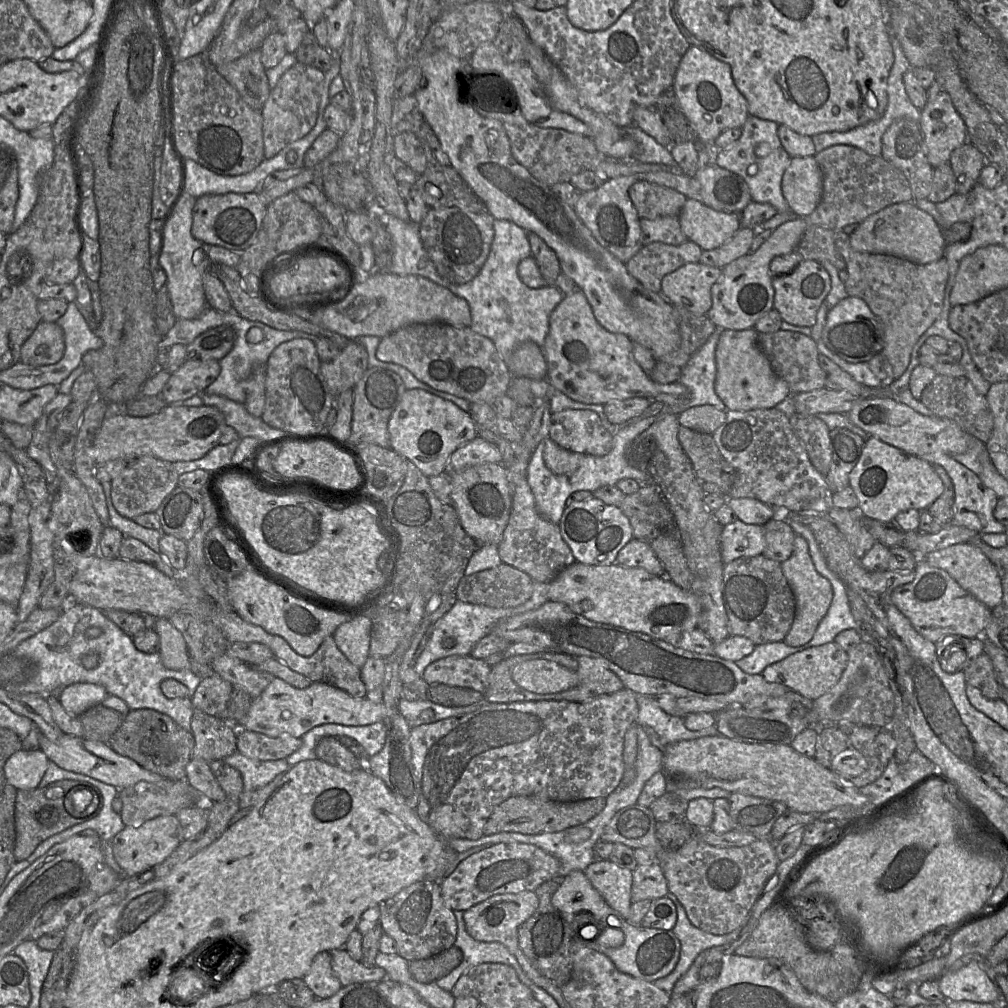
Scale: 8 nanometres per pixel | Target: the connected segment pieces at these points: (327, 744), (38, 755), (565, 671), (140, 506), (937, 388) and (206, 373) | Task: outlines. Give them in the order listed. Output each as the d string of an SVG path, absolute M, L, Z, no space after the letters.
M328 736L322 738L315 747L316 758L346 772L364 767L365 762L357 759L338 738Z
M20 750L14 753L4 766L9 784L19 790L36 789L48 769L49 759L41 751Z
M544 659L522 661L512 669L513 681L538 694L558 693L578 684L577 671Z
M143 456L127 461L126 467L111 480L111 500L123 517L134 519L145 513L156 512L164 498L178 486L178 473L171 462Z
M936 375L923 389L920 402L935 416L954 421L963 431L987 443L993 432L993 414L986 396L981 395L966 377Z
M186 360L170 375L160 396L170 405L203 394L219 376L220 370L219 360Z

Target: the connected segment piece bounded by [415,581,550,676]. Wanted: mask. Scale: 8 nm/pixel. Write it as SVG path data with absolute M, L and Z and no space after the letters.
M533 583L533 593L525 603L510 608L492 608L485 605L471 604L457 599L454 606L439 620L423 652L415 664L415 672L422 676L425 668L432 662L453 655L467 656L477 642L489 634L492 628L502 619L535 610L546 603L549 583Z

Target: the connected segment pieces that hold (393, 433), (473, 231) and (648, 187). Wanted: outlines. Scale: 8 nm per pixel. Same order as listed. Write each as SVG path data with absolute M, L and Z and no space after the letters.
M406 389L388 421L390 448L413 462L427 477L444 473L450 455L477 435L469 412L423 389Z
M458 207L429 208L419 225L419 234L440 276L453 284L464 284L480 272L494 238L494 219L488 211L474 213Z
M640 179L629 188L629 196L640 218L679 216L687 197L678 190Z

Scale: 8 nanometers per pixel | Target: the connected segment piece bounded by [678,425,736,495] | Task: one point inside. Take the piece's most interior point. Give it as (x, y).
(709, 465)

